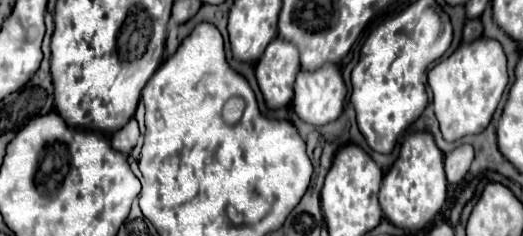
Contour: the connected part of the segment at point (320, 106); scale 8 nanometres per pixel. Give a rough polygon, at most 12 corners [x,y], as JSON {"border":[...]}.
{"border":[[339,65],[299,71],[293,111],[309,125],[341,115]]}

